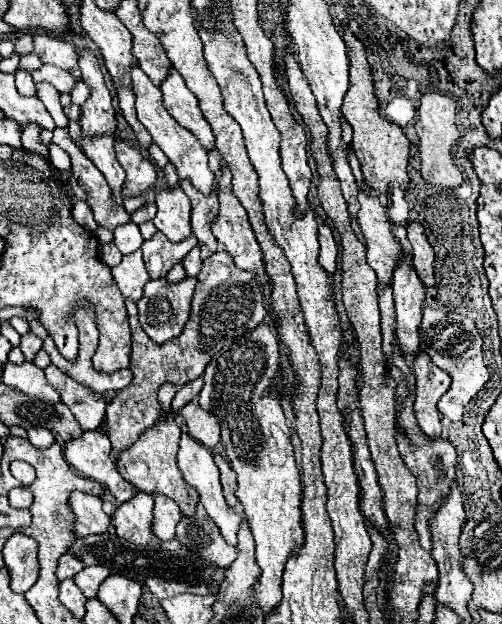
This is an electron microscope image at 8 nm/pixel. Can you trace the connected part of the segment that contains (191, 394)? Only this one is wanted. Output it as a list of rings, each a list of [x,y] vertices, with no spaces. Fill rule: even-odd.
[[[202,377],[186,383],[186,385],[176,393],[176,397],[172,399],[172,413],[178,413],[180,407],[184,407],[186,403],[190,403],[190,401],[200,393],[202,385],[204,385],[204,379],[202,379]]]

